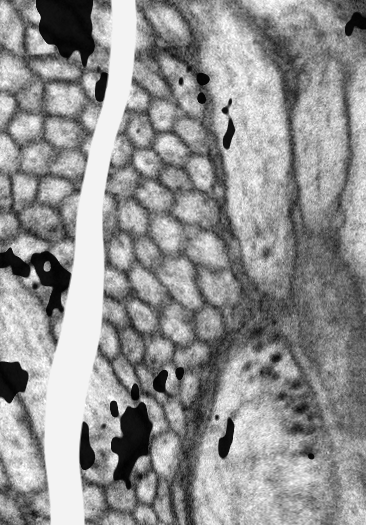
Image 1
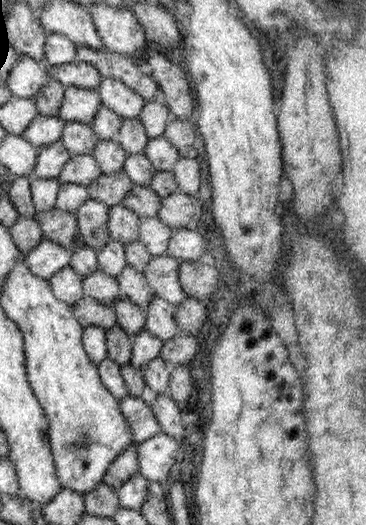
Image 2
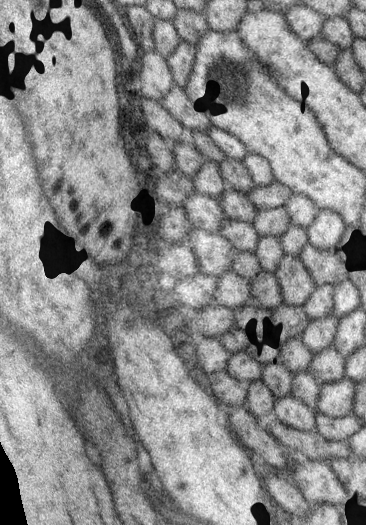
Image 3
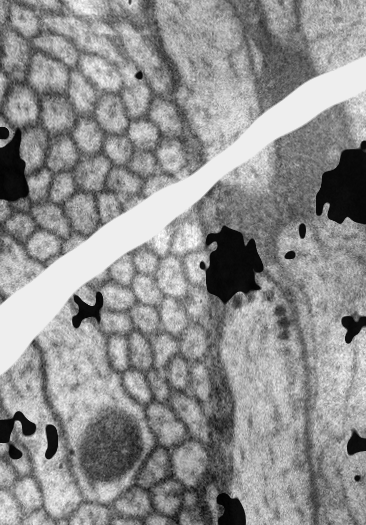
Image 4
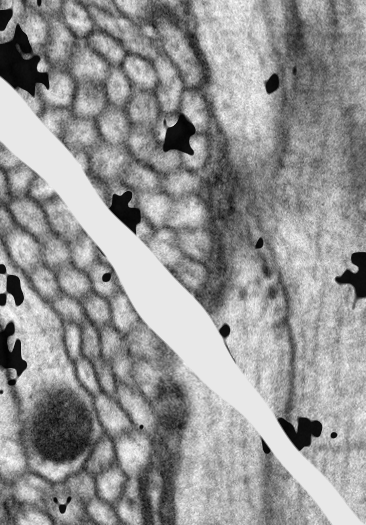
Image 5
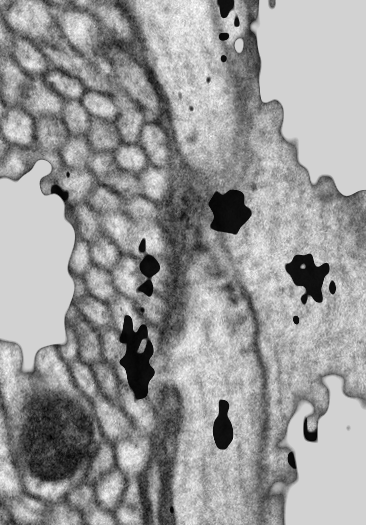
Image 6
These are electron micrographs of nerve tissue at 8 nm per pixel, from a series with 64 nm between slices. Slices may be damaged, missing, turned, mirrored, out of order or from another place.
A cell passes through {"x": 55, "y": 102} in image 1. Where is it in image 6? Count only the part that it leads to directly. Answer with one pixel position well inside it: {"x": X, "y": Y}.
{"x": 41, "y": 99}

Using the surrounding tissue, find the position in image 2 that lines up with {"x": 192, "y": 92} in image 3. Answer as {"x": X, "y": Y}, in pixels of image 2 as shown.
{"x": 122, "y": 432}

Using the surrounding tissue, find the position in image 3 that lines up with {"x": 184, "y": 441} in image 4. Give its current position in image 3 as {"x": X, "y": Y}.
{"x": 167, "y": 100}

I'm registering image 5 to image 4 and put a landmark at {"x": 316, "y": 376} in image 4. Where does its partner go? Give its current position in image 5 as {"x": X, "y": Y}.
{"x": 303, "y": 378}

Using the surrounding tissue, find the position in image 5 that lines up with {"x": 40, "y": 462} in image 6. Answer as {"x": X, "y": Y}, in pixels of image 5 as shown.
{"x": 42, "y": 442}

